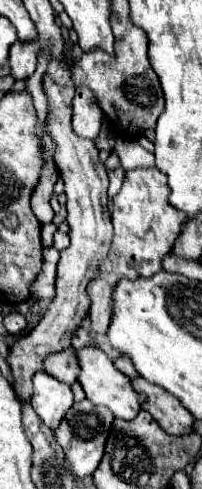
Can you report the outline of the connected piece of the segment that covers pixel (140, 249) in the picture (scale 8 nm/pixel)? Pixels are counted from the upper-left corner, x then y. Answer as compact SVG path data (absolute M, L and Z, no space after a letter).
M156 167L152 169L134 169L126 173L124 185L120 193L114 197L112 205L112 225L114 225L114 239L108 257L100 265L100 277L90 285L88 293L92 299L90 315L92 331L106 333L112 317L112 291L114 285L122 277L150 277L162 269L162 259L172 251L174 241L182 233L182 225L186 223L186 213L174 209L168 203L168 183L166 175L160 173Z

